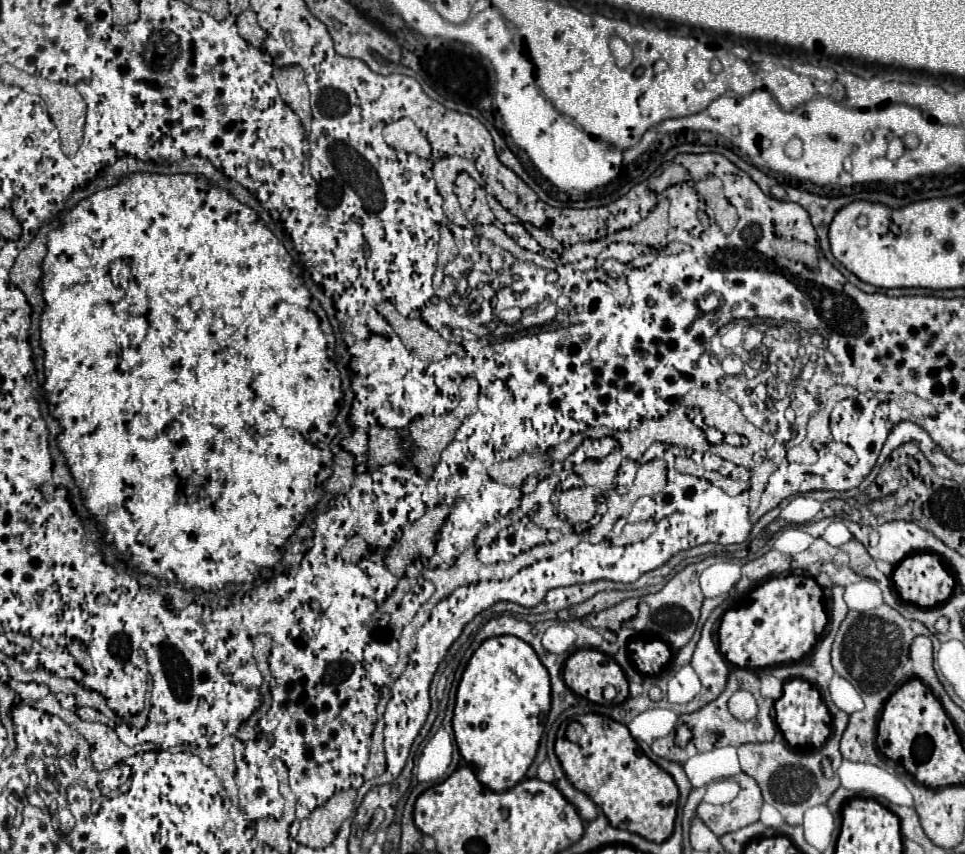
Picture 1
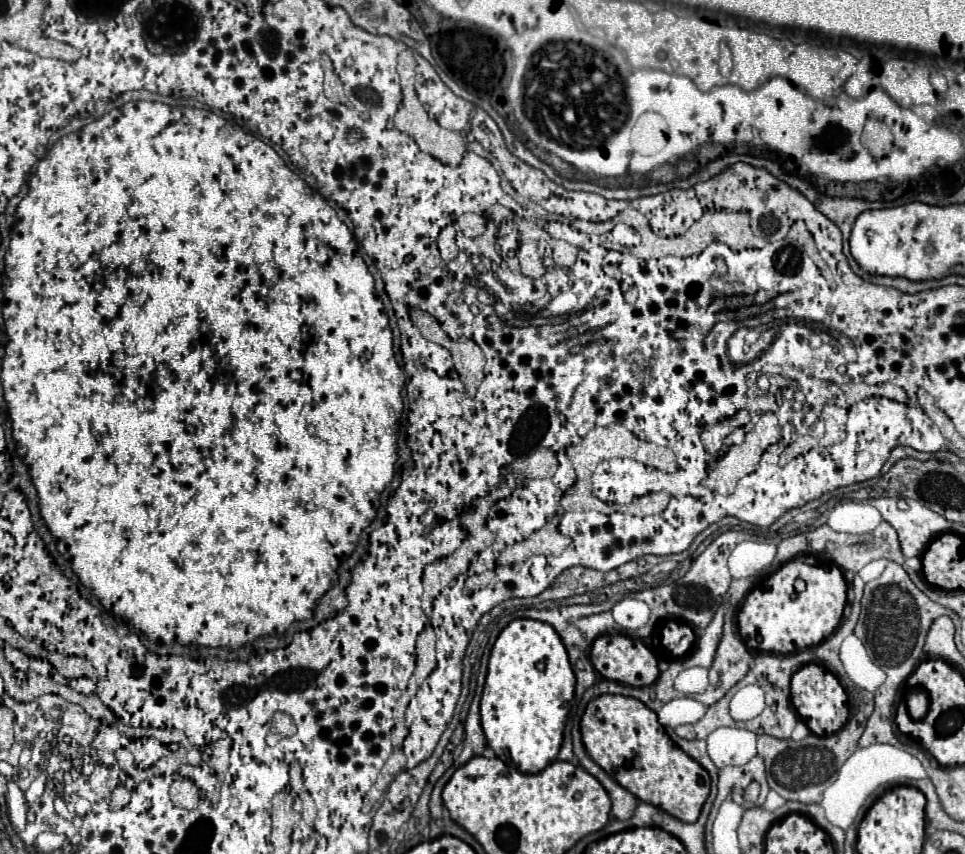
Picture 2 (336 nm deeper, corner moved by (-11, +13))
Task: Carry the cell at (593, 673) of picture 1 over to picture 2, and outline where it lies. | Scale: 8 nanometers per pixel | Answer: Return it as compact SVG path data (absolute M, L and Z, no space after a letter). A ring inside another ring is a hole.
M604 634L596 638L590 652L592 664L598 670L598 674L606 680L614 680L628 686L650 686L660 676L658 660L650 648L642 644L642 640L626 636L626 634Z

